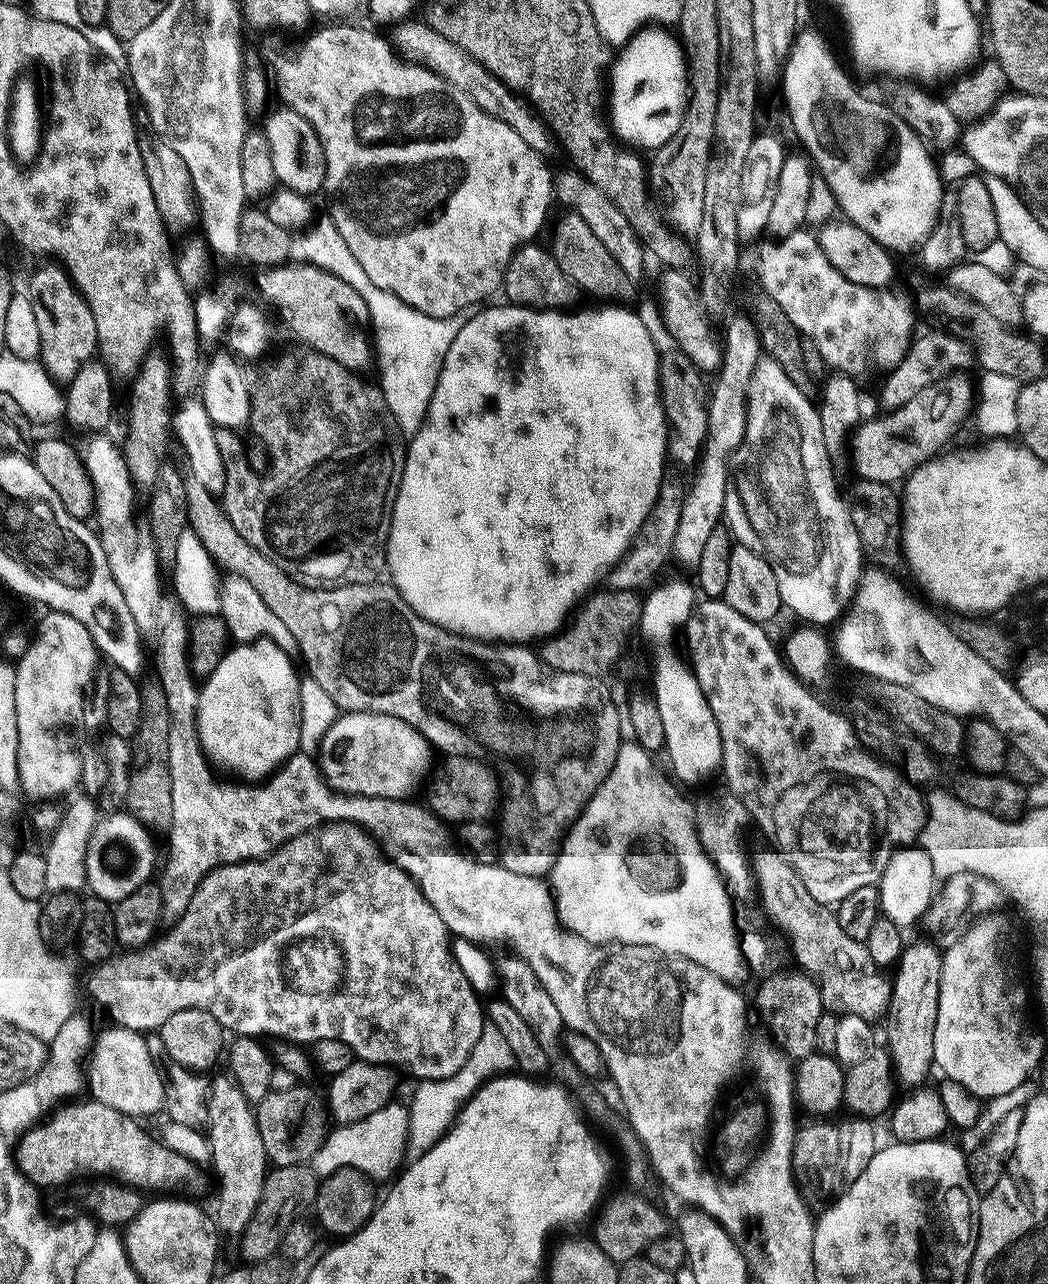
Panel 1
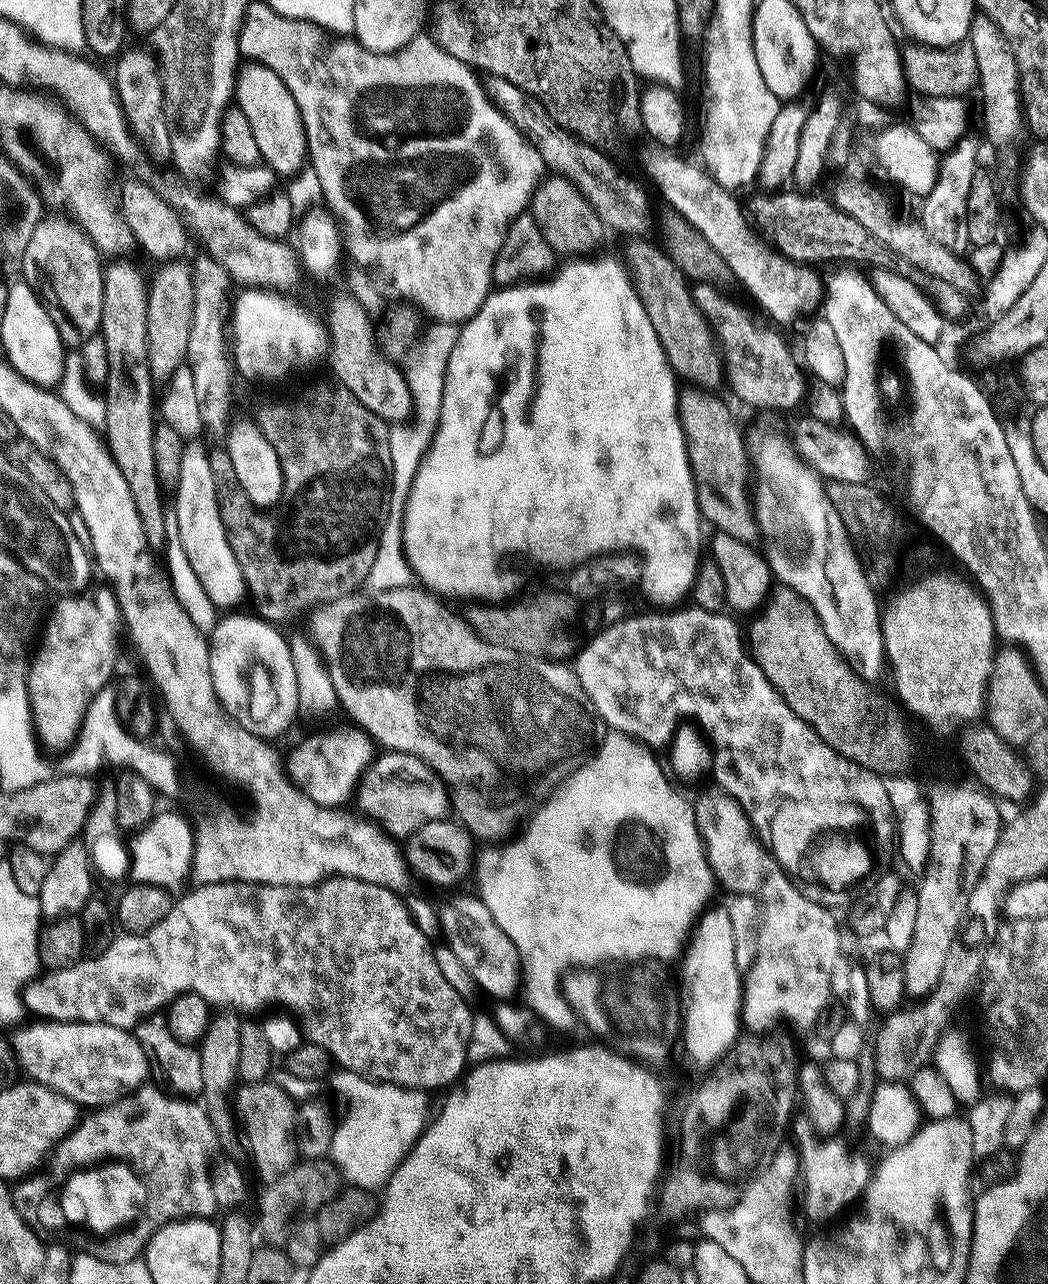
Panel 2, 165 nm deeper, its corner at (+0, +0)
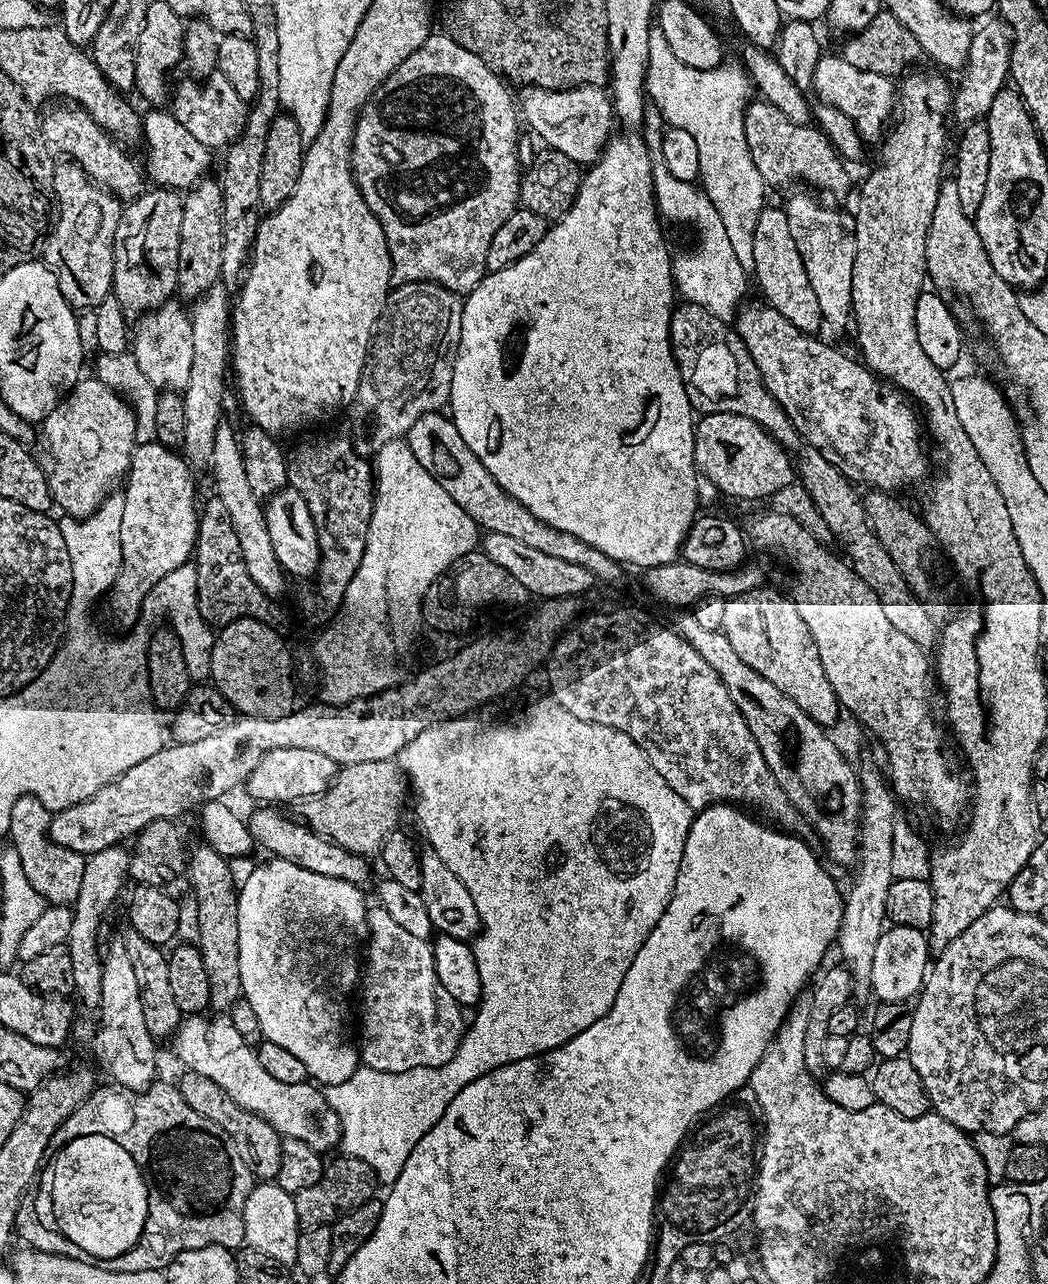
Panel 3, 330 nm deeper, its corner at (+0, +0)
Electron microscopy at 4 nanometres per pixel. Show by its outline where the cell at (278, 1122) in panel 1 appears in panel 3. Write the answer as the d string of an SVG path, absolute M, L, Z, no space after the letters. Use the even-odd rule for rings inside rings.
M185 1071L183 1075L184 1077L178 1080L182 1098L186 1098L186 1102L190 1102L190 1106L194 1106L198 1114L202 1114L202 1118L210 1118L210 1122L214 1122L221 1133L224 1131L236 1143L234 1145L236 1155L242 1158L242 1162L252 1171L257 1181L273 1181L280 1165L282 1143L280 1133L274 1130L274 1126L270 1126L270 1122L252 1112L247 1112L244 1108L239 1108L226 1094L226 1090L218 1086L218 1082L210 1082L210 1078L197 1072Z

